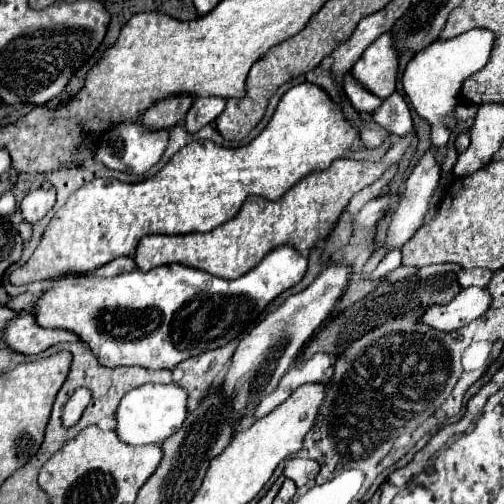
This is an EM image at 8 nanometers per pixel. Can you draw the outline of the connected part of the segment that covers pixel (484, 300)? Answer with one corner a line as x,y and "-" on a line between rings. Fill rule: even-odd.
464,287
448,305
432,305
422,315
422,323
438,331
456,331
482,317
490,309
490,297
484,287

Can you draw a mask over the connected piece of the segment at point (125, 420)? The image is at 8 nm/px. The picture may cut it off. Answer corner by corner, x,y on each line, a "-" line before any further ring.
146,383
136,389
130,389
116,409
116,435
120,441
130,445
148,445
160,443
174,435
186,419
186,395
184,389
176,385

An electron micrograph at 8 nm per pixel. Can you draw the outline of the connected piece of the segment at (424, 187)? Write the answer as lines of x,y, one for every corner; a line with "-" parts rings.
426,151
424,157
420,159
420,163
410,173
410,177
406,181
406,187
404,187
404,193
402,193
402,201
400,201
400,205
398,205
398,209
392,215
392,221
388,225
388,235
386,235
386,247
388,247
388,251
400,249
422,227
424,217
426,217
428,209
430,209
430,199
436,193
438,183
440,183
440,165
438,165
438,159
436,159
436,155
432,151

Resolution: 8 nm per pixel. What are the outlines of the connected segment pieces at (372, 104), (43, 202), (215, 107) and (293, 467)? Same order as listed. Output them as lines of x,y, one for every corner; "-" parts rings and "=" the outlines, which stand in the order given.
350,73
344,77
344,91
346,91
352,107
358,113
368,113
370,115
370,113
374,113
382,105
382,99
378,99
372,93
364,93
364,89
352,79
=
50,187
50,189
36,189
36,191
30,191
22,203
20,203
20,209
22,209
22,215
26,221
30,223
36,223
38,219
42,219
56,203
56,187
=
196,97
196,101
192,103
188,115
186,115
186,129
190,133
196,133
200,127
208,125
210,121
214,121
226,107
226,99
224,97
=
292,457
286,461
284,475
292,479
298,487
304,487
308,481
312,481
320,471
320,463
312,459
302,459
302,457

